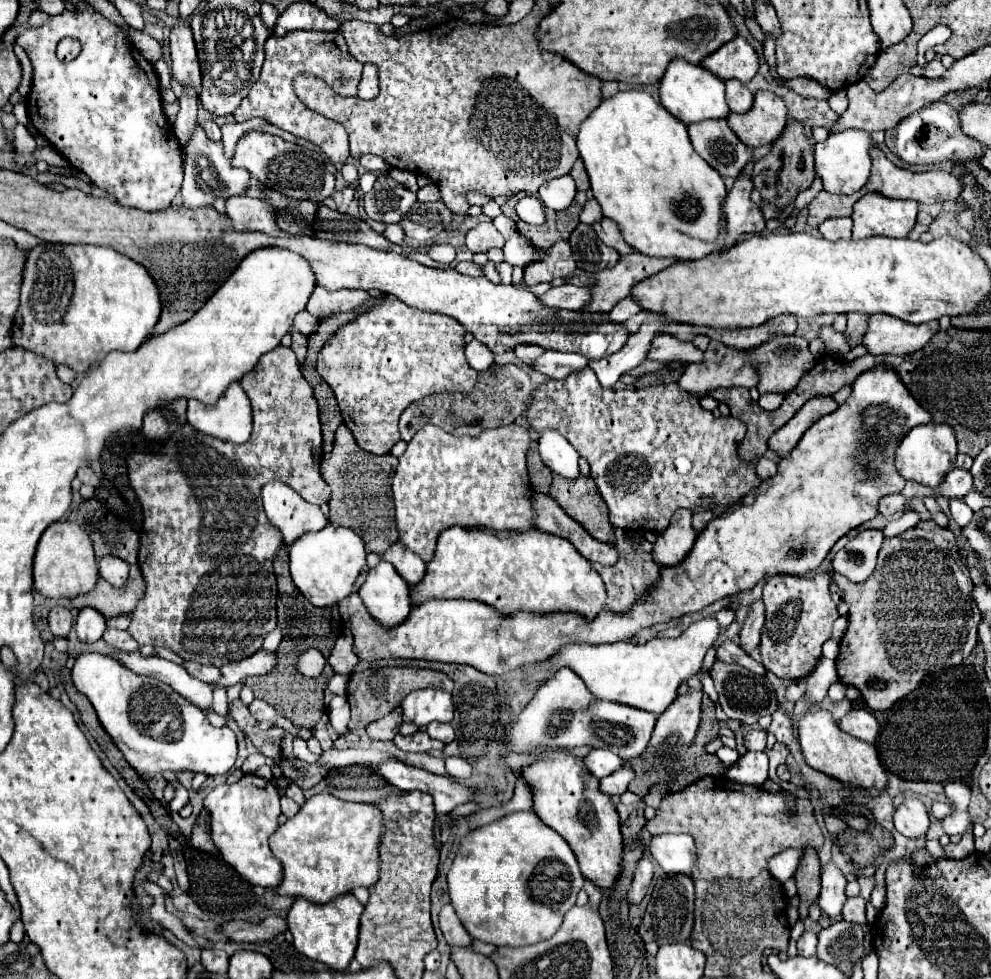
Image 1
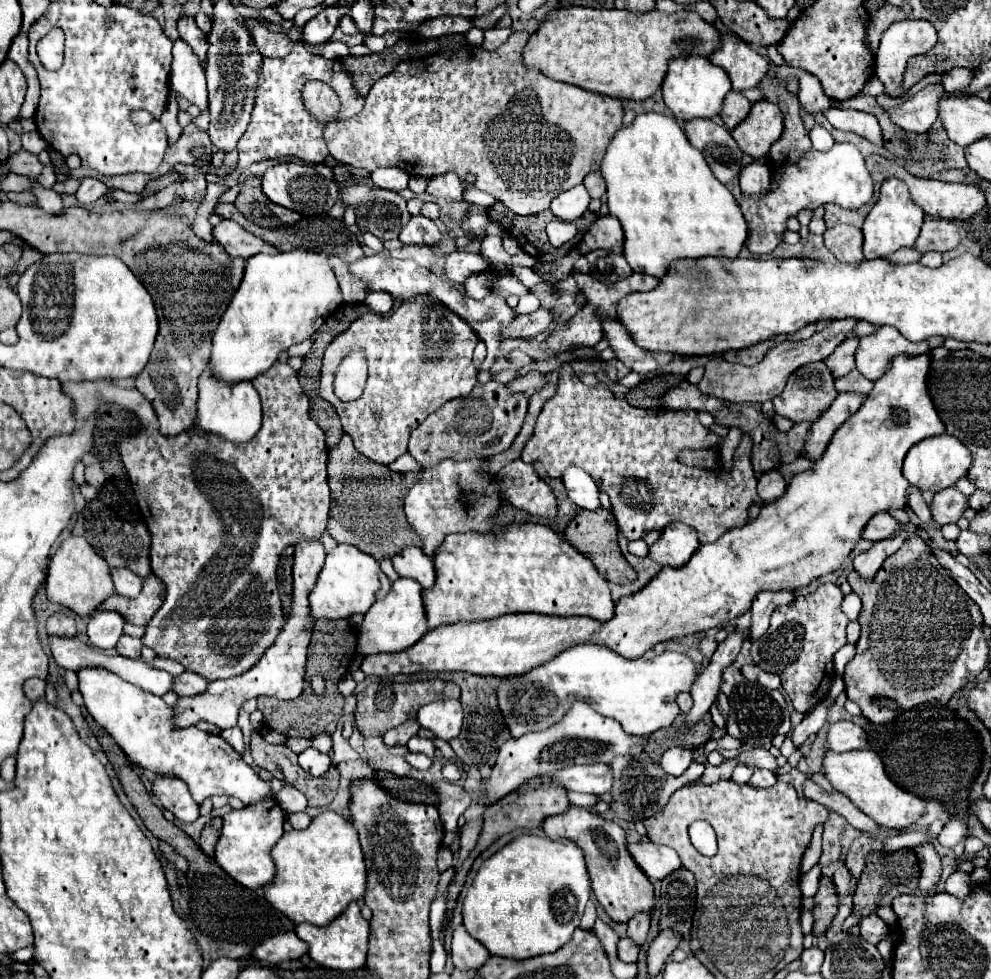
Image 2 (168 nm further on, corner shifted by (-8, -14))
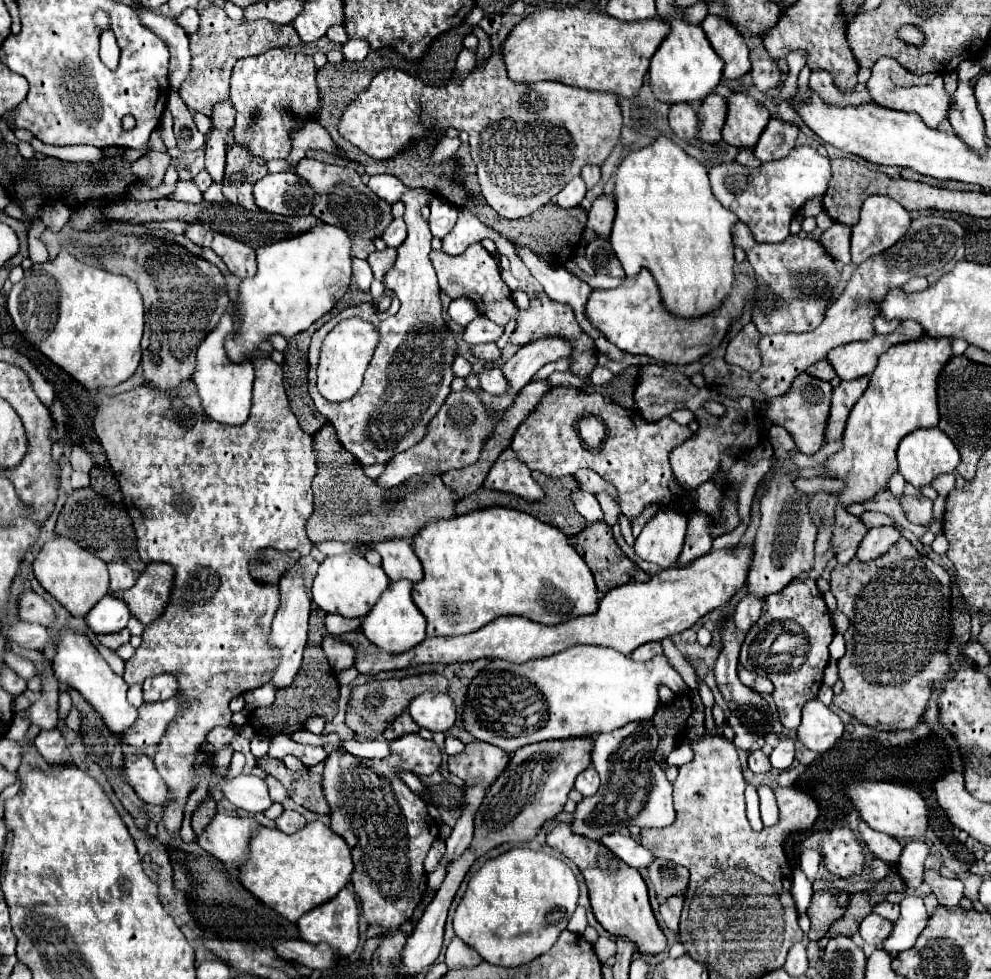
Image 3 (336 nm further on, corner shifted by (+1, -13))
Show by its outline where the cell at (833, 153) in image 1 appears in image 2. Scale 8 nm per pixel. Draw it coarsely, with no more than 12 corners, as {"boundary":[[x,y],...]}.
{"boundary":[[852,143],[808,151],[742,197],[752,253],[770,253],[800,209],[874,197]]}

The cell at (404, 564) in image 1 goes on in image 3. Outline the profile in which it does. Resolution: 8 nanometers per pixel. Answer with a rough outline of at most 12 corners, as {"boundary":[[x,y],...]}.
{"boundary":[[409,540],[375,544],[389,580],[423,578]]}

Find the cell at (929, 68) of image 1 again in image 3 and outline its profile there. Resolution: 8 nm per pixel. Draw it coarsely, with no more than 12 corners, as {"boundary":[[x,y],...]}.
{"boundary":[[811,72],[809,86],[829,104],[871,102],[867,90],[841,94],[829,72]]}

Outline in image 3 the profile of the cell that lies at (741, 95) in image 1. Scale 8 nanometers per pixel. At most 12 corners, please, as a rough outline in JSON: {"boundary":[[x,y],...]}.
{"boundary":[[711,94],[699,106],[699,142],[719,144],[727,104]]}

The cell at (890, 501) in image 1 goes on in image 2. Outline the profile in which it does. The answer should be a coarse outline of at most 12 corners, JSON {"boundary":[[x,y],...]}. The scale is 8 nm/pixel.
{"boundary":[[878,513],[868,521],[864,539],[892,537],[900,527],[890,513]]}

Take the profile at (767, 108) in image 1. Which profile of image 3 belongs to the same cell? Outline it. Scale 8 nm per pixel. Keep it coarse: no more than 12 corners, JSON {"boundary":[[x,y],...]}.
{"boundary":[[753,96],[725,98],[723,140],[753,150],[771,114]]}

